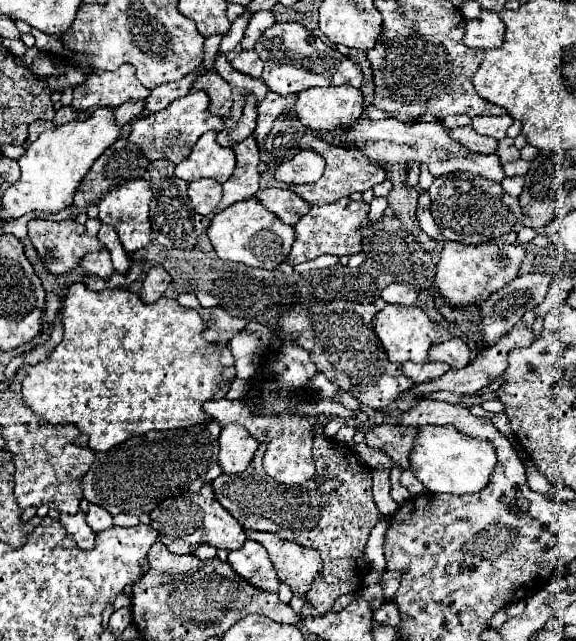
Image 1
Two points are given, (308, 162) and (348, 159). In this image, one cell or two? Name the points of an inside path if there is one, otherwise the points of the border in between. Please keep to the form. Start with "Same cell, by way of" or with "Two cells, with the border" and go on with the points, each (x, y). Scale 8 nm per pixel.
Two cells, with the border (289, 185), (313, 184), (324, 173), (325, 160), (320, 155), (317, 155), (316, 151), (312, 149), (301, 151)

